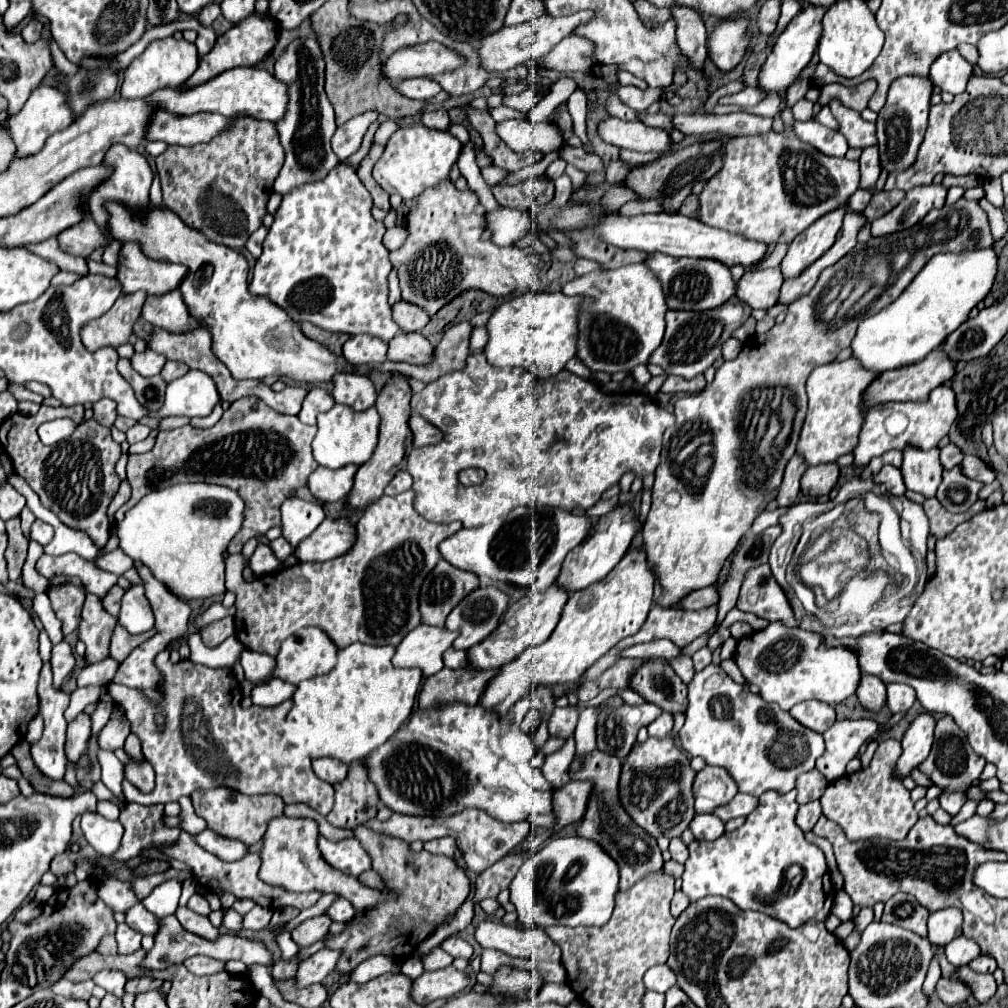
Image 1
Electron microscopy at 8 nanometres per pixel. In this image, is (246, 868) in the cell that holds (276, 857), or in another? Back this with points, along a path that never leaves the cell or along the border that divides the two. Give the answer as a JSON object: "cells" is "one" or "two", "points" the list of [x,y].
{"cells":"two","points":[[261,852],[262,865],[258,874],[259,879],[295,893],[310,893],[317,890],[323,892],[323,894]]}

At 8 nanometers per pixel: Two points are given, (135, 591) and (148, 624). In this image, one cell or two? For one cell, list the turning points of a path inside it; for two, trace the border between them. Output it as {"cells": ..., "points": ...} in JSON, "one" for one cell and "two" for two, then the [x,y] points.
{"cells":"one","points":[[134,607]]}

